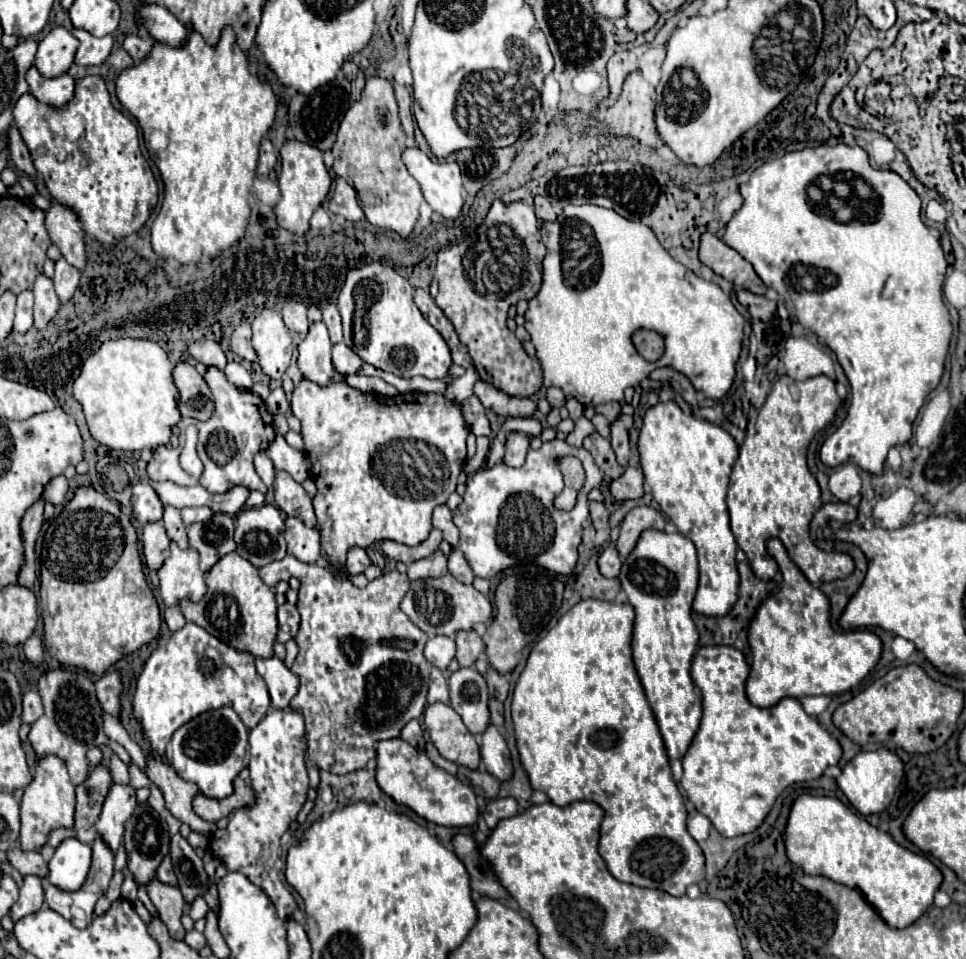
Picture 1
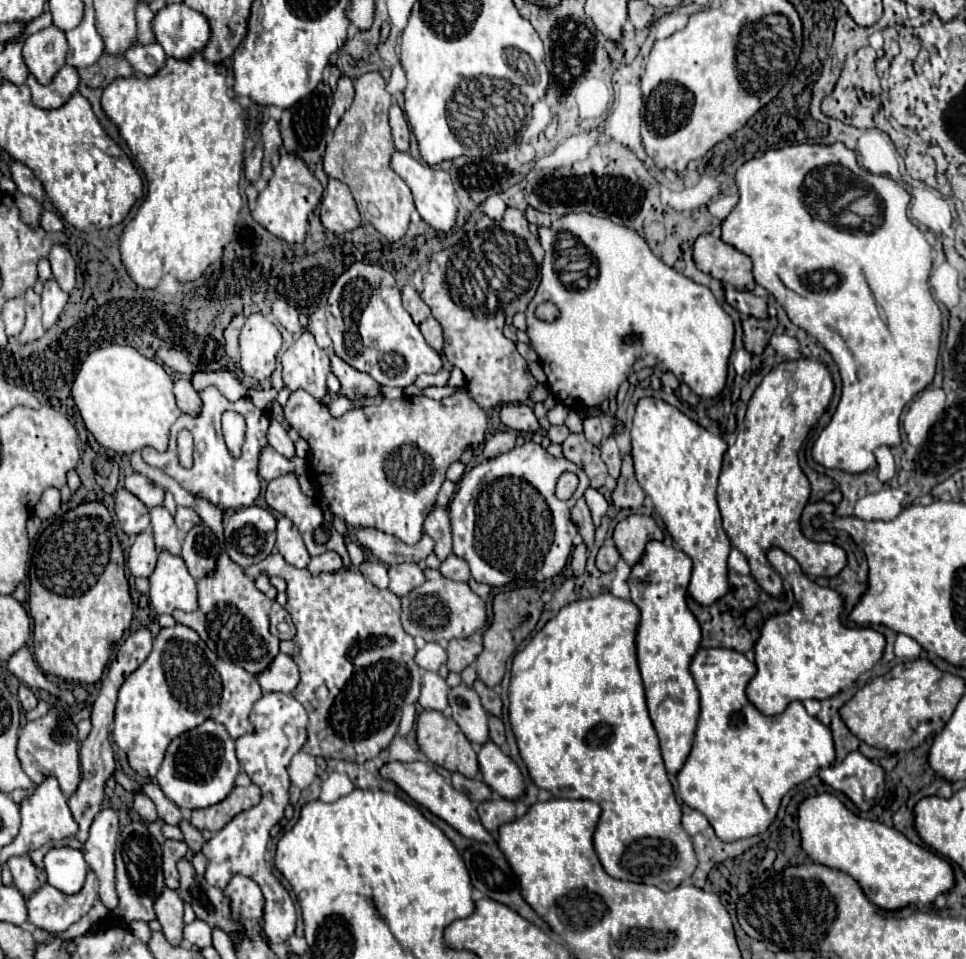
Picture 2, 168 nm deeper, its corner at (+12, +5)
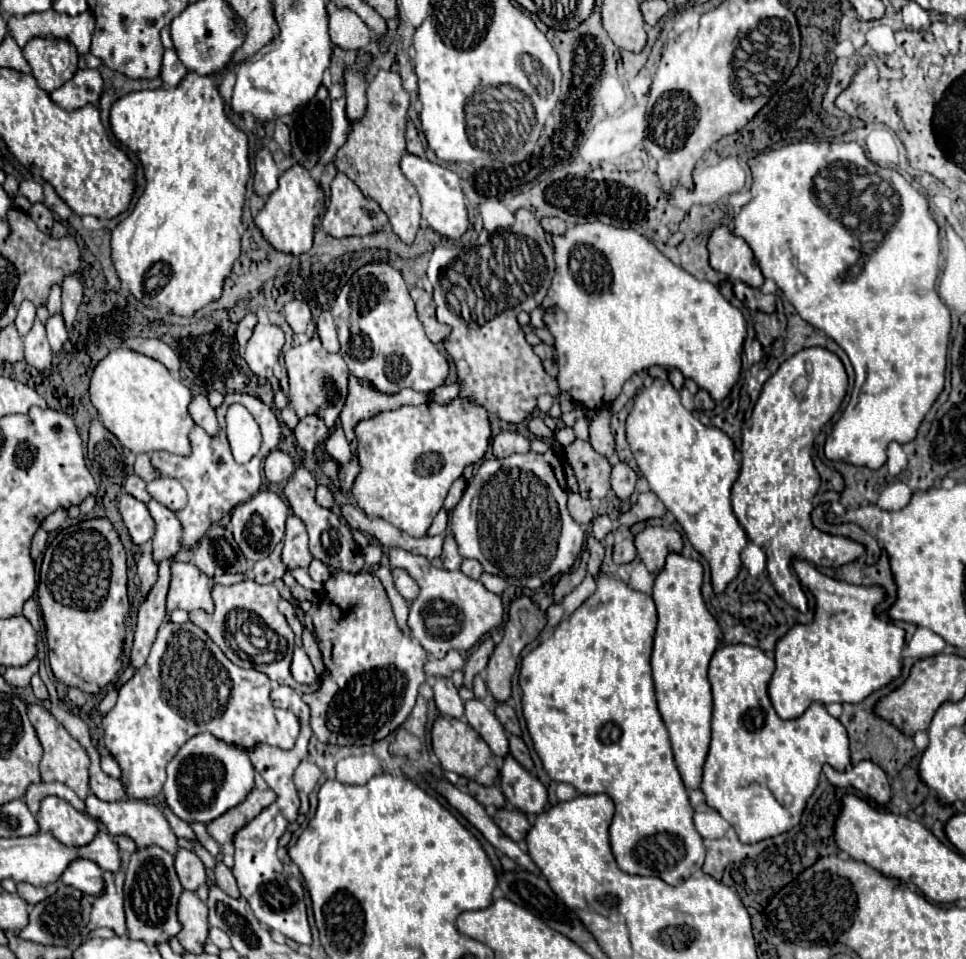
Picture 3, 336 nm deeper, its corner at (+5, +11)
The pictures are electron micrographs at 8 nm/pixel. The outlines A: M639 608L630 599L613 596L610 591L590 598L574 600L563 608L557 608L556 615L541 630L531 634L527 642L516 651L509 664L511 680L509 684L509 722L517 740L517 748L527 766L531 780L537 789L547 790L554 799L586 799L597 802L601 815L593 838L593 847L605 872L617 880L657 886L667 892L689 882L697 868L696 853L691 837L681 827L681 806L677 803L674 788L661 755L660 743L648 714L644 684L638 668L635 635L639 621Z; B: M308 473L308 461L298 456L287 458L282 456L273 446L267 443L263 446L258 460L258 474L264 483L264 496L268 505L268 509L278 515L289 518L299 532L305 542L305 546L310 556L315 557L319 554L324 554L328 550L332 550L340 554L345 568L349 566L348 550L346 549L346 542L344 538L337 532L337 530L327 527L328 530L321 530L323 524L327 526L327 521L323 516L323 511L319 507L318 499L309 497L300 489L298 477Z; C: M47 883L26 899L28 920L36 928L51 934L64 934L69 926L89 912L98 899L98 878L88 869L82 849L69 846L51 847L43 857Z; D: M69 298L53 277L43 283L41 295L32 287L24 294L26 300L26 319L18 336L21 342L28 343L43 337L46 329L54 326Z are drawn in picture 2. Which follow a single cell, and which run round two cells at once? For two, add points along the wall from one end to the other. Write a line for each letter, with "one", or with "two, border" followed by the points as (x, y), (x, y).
A: one
B: two, border (297, 477), (293, 473), (285, 473), (264, 483)
C: two, border (88, 869), (84, 882), (75, 893), (63, 893), (47, 883)
D: two, border (40, 295), (41, 322), (45, 329)

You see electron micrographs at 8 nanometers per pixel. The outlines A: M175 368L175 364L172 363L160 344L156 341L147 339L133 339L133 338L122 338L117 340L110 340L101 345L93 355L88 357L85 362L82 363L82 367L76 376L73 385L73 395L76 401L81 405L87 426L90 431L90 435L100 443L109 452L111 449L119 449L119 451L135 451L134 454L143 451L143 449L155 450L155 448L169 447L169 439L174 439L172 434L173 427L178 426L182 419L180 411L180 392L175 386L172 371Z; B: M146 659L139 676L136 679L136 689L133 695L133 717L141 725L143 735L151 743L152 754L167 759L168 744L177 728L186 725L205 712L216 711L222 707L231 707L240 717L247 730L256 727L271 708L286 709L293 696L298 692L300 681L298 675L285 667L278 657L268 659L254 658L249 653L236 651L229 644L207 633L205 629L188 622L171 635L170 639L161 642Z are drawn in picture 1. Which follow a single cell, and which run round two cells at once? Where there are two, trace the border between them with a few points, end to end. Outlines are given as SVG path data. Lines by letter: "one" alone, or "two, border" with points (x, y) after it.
A: one
B: two, border (255, 658), (254, 666), (267, 688), (271, 707)

